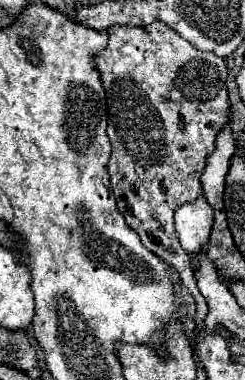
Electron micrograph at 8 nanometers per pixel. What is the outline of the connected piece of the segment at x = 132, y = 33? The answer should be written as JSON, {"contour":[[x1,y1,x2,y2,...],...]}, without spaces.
{"contour":[[153,22,149,26,111,26,109,42,103,54,95,58,97,70,103,78,103,88,107,92,107,112,109,126,107,136,113,146,109,158,111,186,117,198,117,208,127,220,127,224,139,234,143,246,153,250,165,264,173,266,181,282,189,288,197,304,196,328,204,332,204,319,208,305,195,282,195,270,191,256,179,244,173,214,179,206,195,202,203,194,201,174,207,164,207,156,215,150,219,132,229,120,229,96,227,96,227,64,215,52,201,52,187,40,183,40,173,28,163,22]]}

